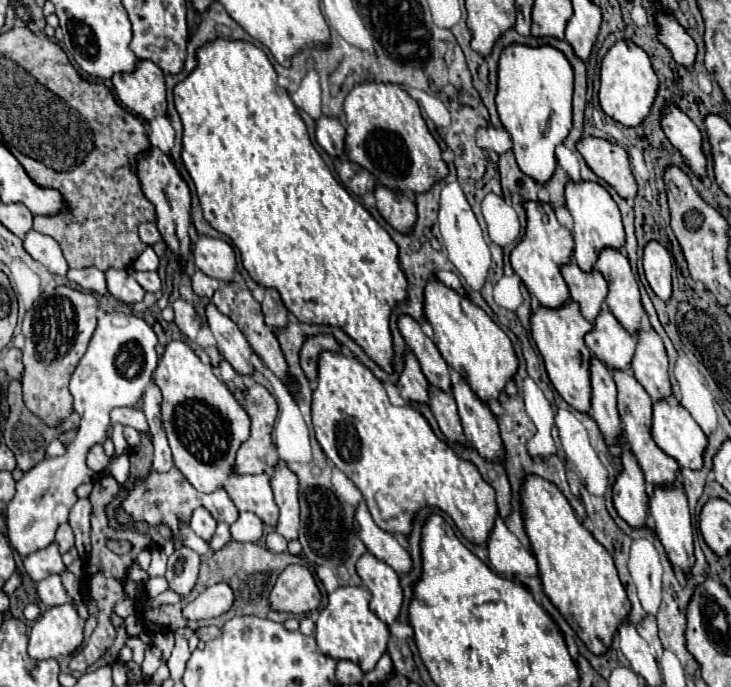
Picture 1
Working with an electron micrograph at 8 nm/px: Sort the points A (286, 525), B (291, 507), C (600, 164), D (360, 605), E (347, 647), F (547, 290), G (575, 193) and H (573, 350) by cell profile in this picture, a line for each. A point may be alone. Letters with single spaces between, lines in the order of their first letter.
A B
C
D E
F
G
H

